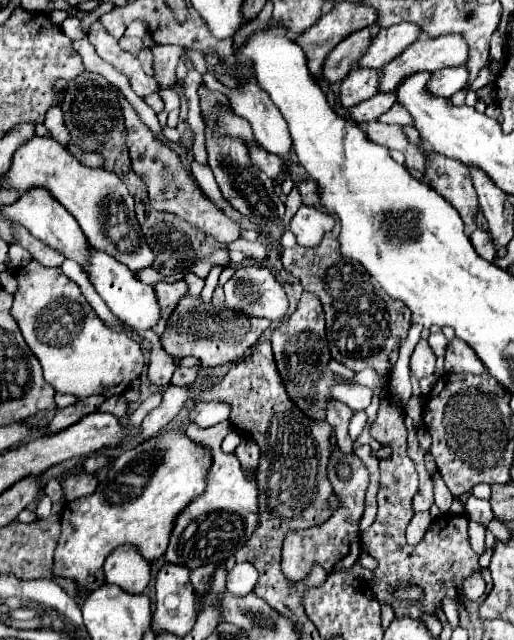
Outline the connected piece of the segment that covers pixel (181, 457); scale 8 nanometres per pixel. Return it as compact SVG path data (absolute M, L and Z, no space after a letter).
M172 428L124 450L92 494L66 502L62 510L62 534L54 550L54 576L66 576L88 590L96 590L104 584L102 564L114 548L134 544L150 562L162 556L168 548L176 516L196 496L204 494L210 466L212 450L194 444L182 428Z

